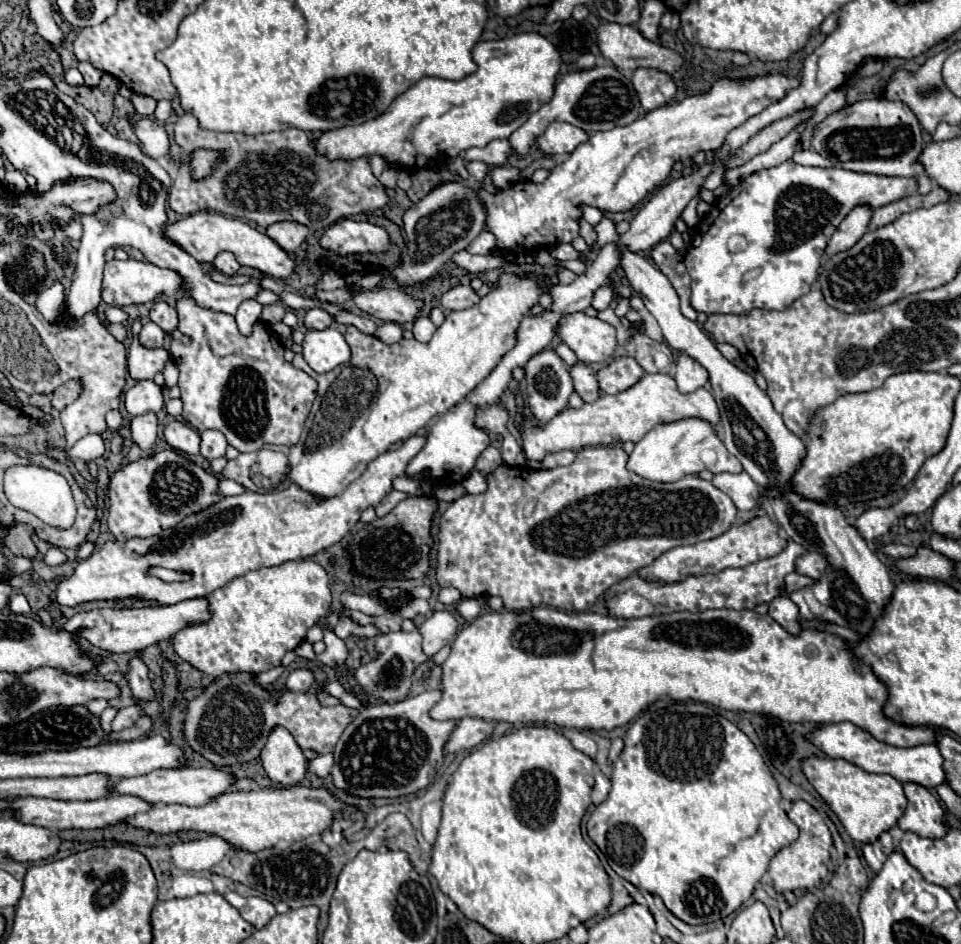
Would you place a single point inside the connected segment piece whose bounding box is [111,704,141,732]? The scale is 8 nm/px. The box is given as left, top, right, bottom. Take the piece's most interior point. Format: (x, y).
(125, 717)

